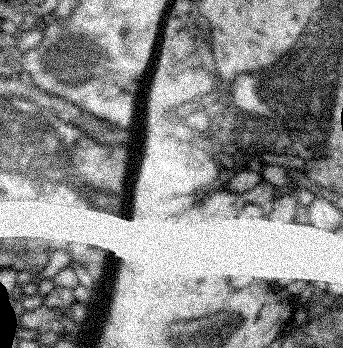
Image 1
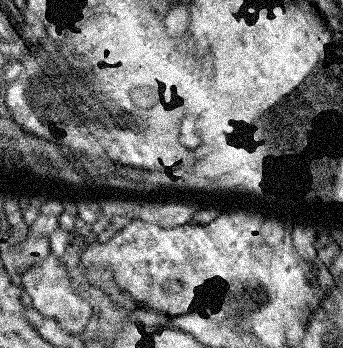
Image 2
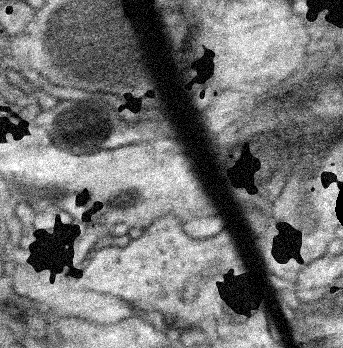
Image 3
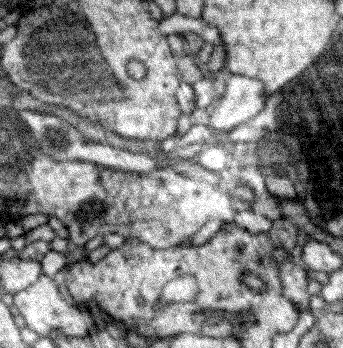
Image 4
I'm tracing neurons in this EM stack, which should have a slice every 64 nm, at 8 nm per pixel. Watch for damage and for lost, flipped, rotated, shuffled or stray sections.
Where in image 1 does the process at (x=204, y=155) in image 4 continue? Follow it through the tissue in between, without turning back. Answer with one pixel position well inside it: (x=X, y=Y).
(x=200, y=121)

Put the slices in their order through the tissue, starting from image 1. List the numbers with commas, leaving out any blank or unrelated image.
1, 2, 4, 3

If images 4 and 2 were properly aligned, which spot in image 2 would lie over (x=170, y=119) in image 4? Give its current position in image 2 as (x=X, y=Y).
(x=174, y=151)

